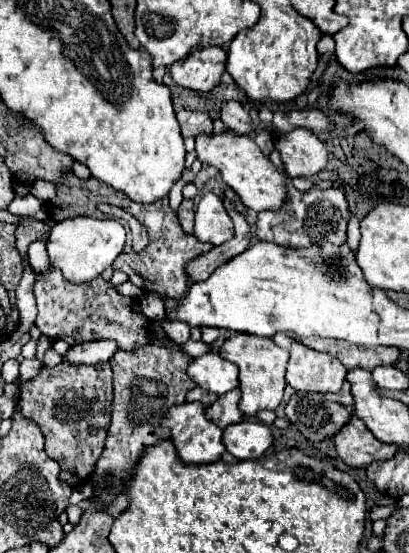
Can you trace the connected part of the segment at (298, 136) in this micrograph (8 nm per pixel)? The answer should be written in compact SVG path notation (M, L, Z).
M293 129L275 137L275 149L281 155L283 169L289 177L311 177L327 165L323 141L309 129Z

